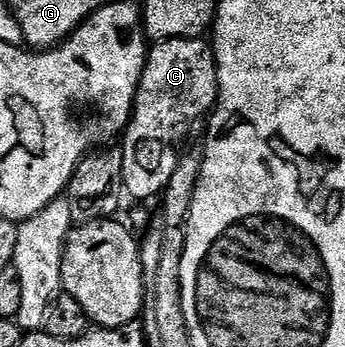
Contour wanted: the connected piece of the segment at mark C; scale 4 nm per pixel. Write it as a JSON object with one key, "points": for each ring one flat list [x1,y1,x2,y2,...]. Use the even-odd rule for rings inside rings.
{"points":[[178,37,168,41,156,41,148,48,147,66,143,69,141,83,137,87,131,121,127,125,126,133,121,138,123,188,128,198,136,197,139,200,136,202,147,203,150,197,158,198,162,194,169,183,169,179,173,179,173,171,177,171,177,163,181,156,179,144,182,143,183,137,189,136,191,128,199,120,202,122,205,115,214,110,218,99,217,63,210,40,203,37]]}

